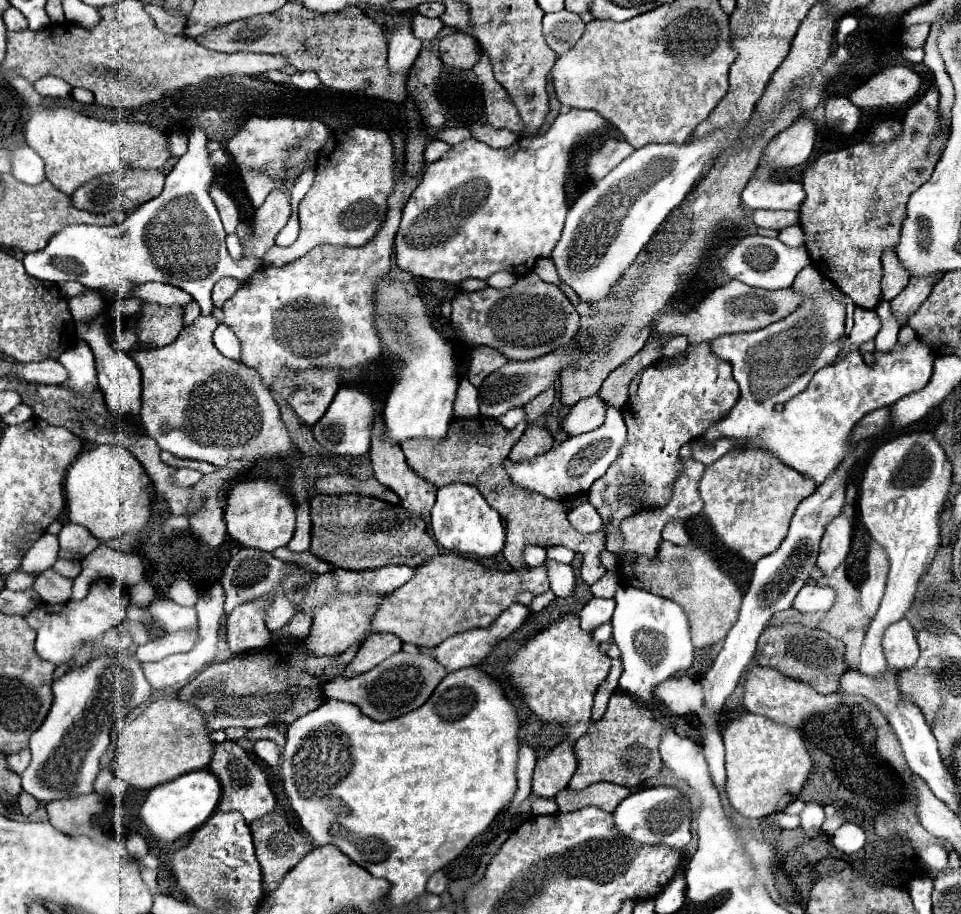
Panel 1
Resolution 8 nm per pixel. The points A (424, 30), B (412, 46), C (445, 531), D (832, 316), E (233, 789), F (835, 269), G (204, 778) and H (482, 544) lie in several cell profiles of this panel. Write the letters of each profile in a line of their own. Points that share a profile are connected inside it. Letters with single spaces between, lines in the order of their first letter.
A
B
C H
D
E
F
G

